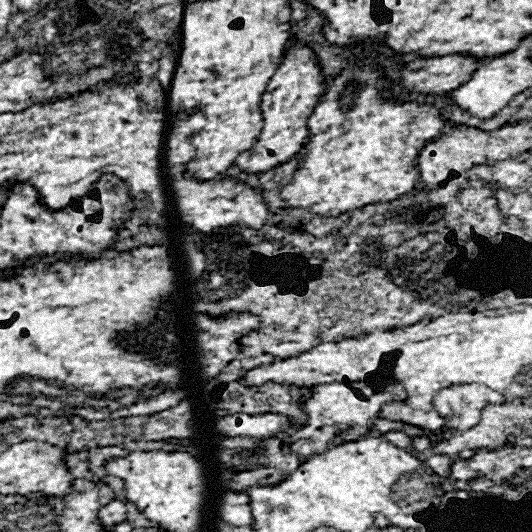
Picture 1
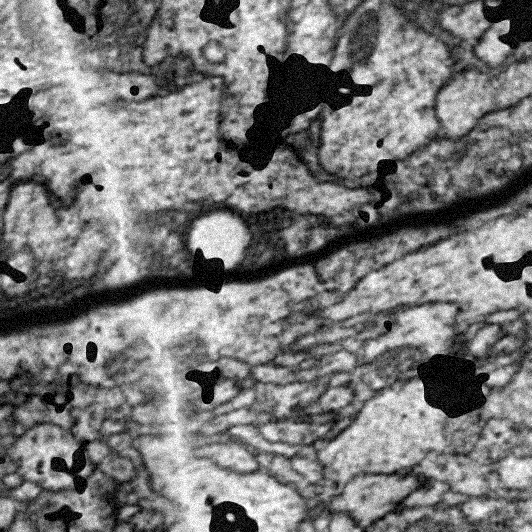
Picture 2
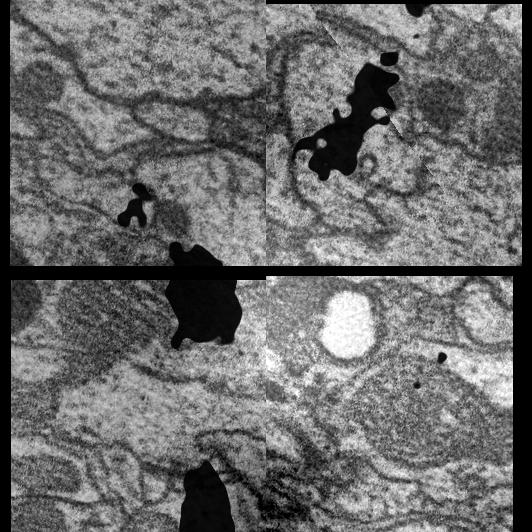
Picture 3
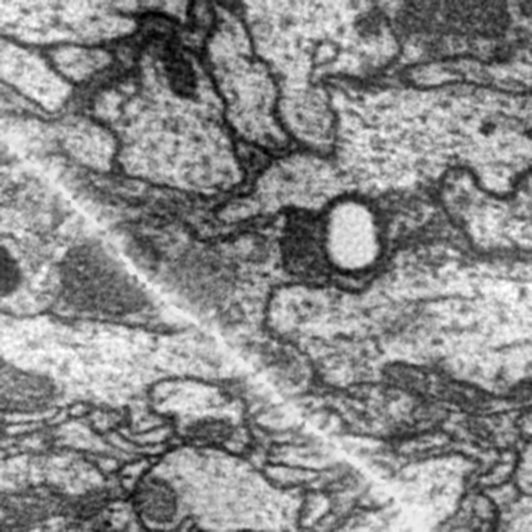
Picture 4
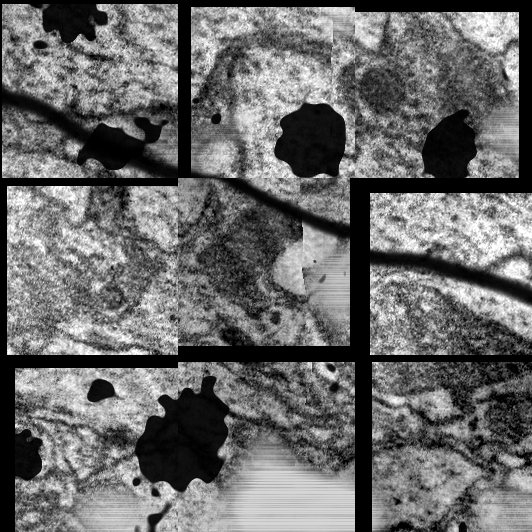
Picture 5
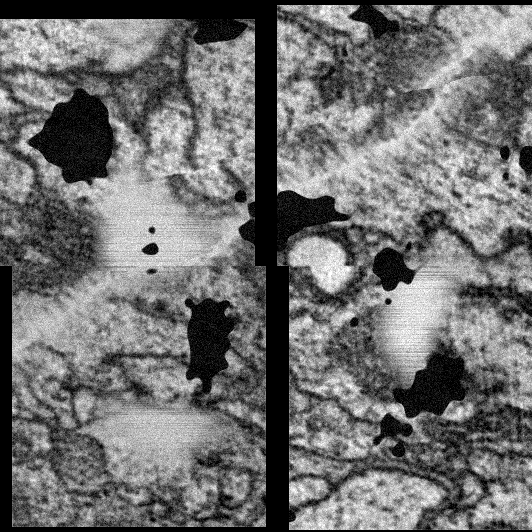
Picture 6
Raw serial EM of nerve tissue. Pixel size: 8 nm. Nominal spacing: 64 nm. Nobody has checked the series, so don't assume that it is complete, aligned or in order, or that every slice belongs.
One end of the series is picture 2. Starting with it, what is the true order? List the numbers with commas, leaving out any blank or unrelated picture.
2, 4, 1, 6, 3, 5

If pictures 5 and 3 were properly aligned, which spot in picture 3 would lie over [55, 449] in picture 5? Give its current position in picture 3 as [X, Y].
[106, 477]

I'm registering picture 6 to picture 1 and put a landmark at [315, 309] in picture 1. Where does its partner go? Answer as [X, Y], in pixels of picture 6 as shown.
[184, 286]

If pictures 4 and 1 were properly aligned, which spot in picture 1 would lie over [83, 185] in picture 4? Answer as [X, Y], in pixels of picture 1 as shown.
[454, 190]

